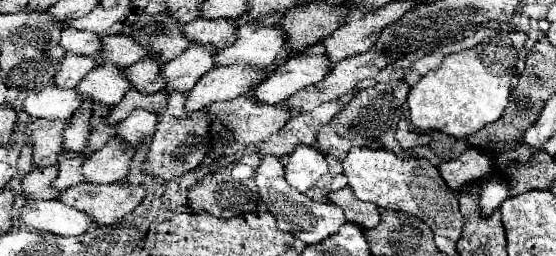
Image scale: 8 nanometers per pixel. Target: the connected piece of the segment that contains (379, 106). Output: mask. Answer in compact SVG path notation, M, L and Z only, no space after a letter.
M387 81L387 83L377 83L375 87L371 87L371 89L363 89L363 91L359 91L359 93L355 93L353 95L353 99L331 119L331 123L327 123L327 125L323 125L319 131L317 131L317 143L315 143L315 149L319 151L319 153L325 153L325 155L333 155L337 161L341 161L345 155L347 155L347 151L351 149L351 147L369 147L369 149L389 149L389 151L393 151L397 157L423 157L423 159L427 159L427 161L431 161L433 165L439 165L441 161L445 161L445 159L441 159L441 157L437 157L429 147L423 147L423 149L417 149L417 151L403 151L401 149L401 145L397 145L397 139L395 139L395 131L397 131L397 121L401 119L401 113L403 113L403 103L405 103L405 97L407 97L407 93L409 93L409 85L405 85L405 81Z

